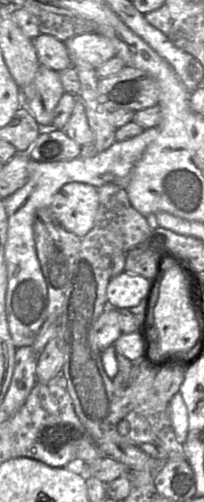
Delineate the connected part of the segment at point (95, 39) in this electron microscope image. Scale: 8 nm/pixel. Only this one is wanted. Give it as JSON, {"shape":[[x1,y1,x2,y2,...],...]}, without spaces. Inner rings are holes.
{"shape":[[100,33,81,34,64,43,71,61,83,61,95,69,116,56,112,42]]}

